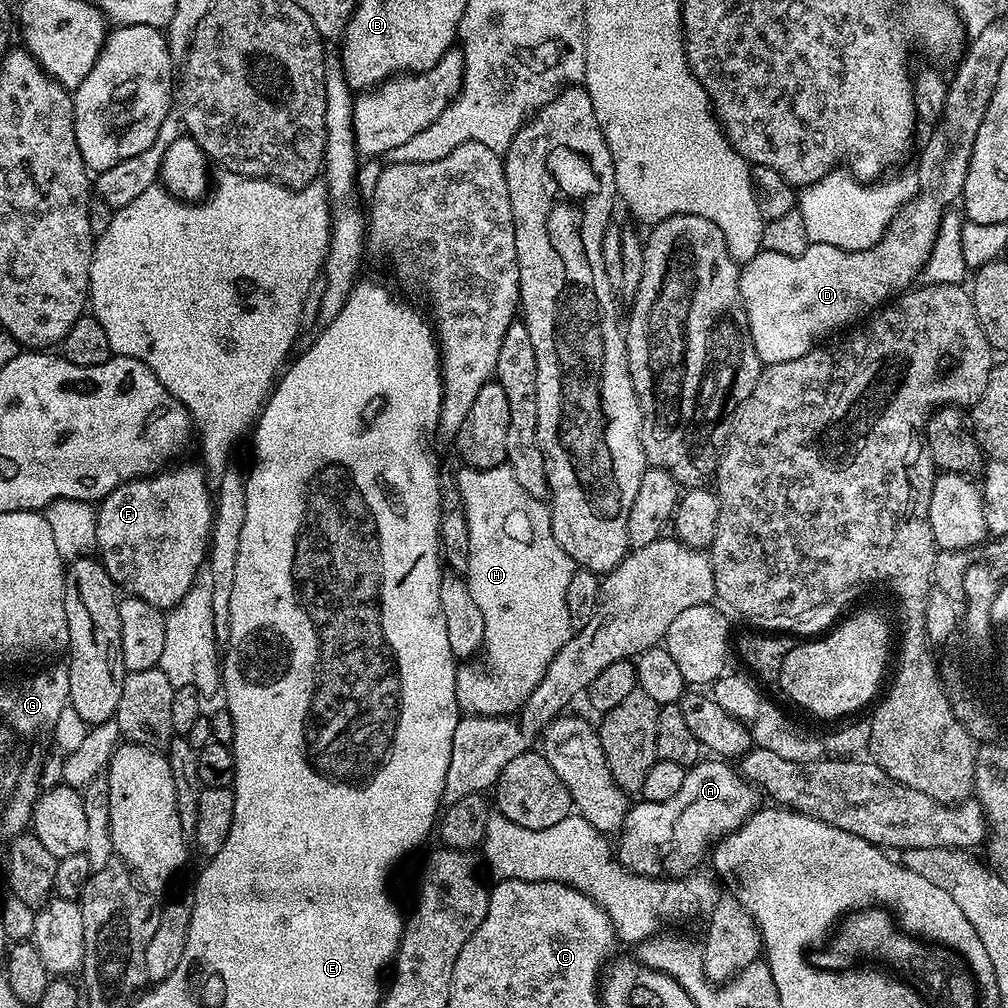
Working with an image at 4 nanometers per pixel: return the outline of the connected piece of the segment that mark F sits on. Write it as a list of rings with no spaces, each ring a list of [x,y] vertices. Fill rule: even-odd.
[[[199,463],[196,464],[180,464],[177,468],[168,466],[147,478],[132,480],[129,484],[118,486],[111,494],[99,501],[98,504],[98,511],[96,513],[95,551],[98,553],[100,563],[104,565],[104,568],[110,574],[110,578],[116,583],[117,589],[119,589],[121,593],[142,598],[146,602],[153,604],[155,608],[161,610],[173,608],[173,606],[186,595],[190,590],[190,586],[195,584],[198,577],[201,575],[202,565],[209,555],[209,540],[212,537],[213,526],[214,496],[210,488],[208,492],[207,478],[209,479],[209,477],[206,475],[205,469],[201,467]]]

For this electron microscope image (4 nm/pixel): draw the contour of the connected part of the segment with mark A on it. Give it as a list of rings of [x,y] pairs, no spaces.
[[[706,758],[685,771],[682,789],[666,802],[638,801],[629,809],[616,853],[625,867],[652,877],[680,878],[719,839],[738,829],[759,807],[759,791],[727,761]]]

